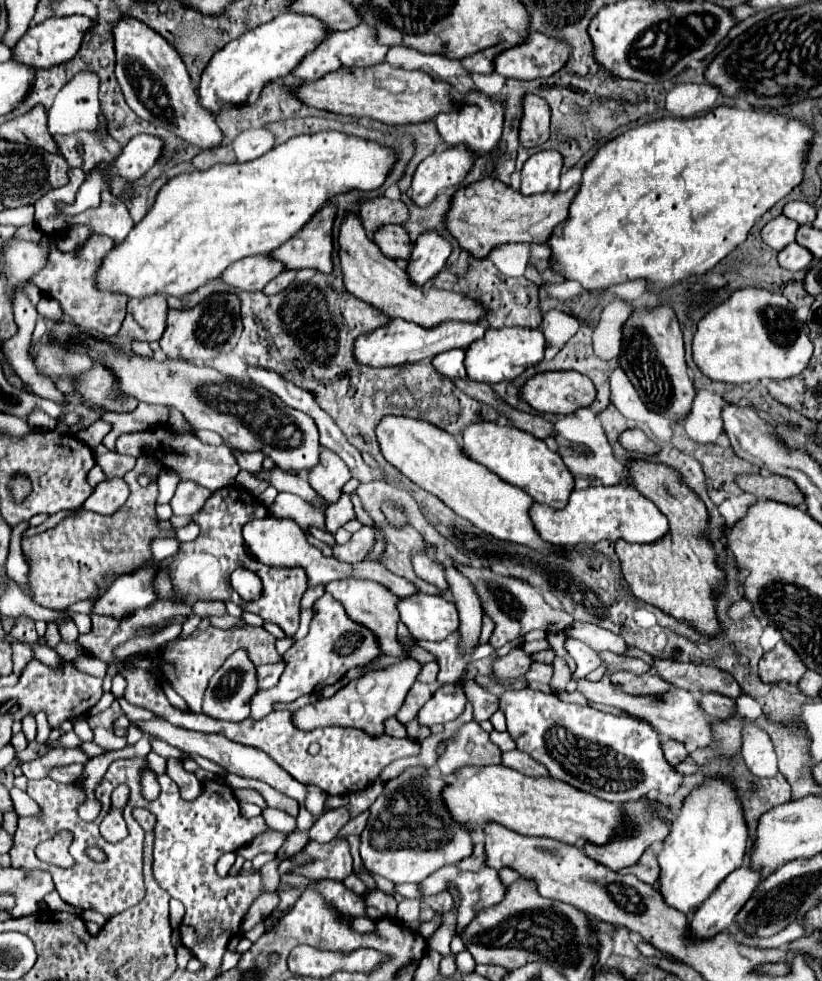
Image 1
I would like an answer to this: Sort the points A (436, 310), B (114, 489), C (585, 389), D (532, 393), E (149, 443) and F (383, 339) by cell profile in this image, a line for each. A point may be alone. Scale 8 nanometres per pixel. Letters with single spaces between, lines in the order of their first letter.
A
B
C D
E
F

